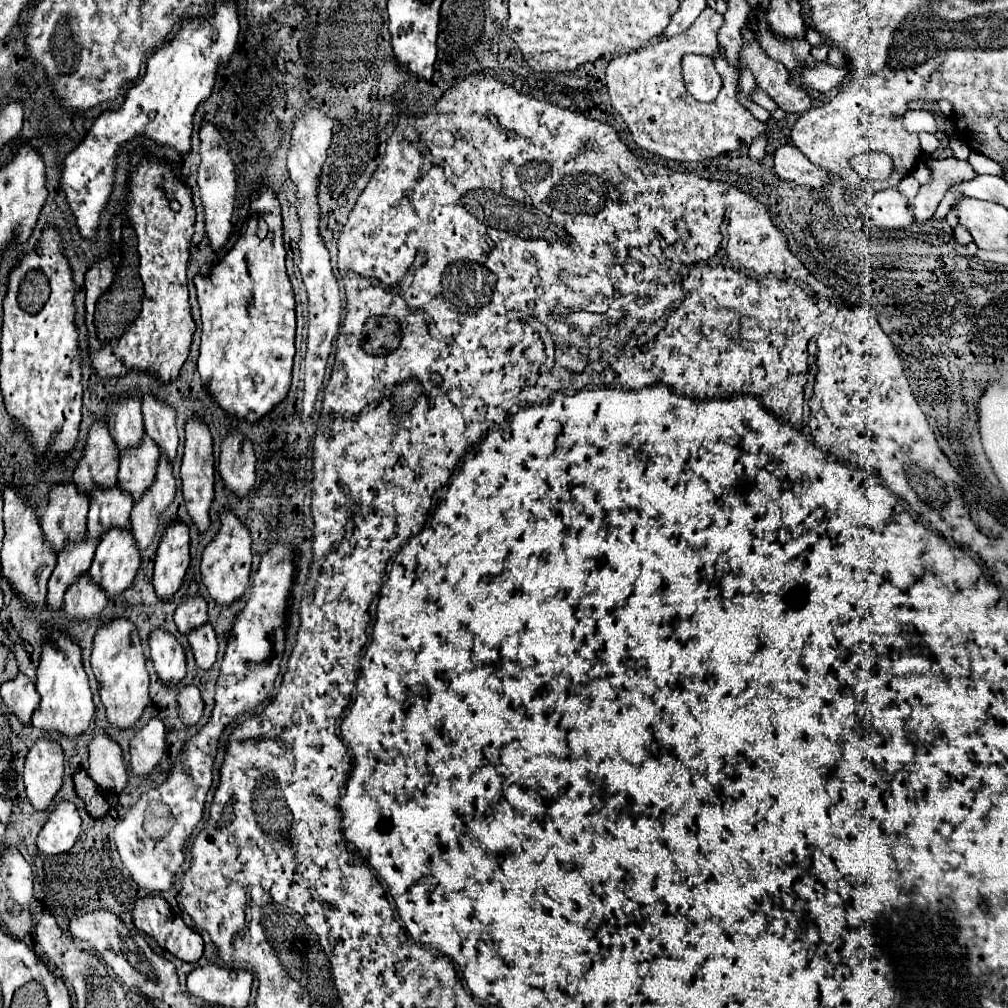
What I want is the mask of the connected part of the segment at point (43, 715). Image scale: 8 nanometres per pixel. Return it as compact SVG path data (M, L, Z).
M53 631L51 639L43 645L41 663L37 669L37 691L41 695L39 709L33 713L31 723L41 731L59 731L71 741L79 741L93 725L95 705L91 699L91 689L87 673L81 663L81 649L69 641L69 637Z

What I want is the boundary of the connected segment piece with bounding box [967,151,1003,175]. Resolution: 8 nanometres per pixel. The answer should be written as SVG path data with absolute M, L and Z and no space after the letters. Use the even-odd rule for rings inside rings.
M971 151L971 155L969 155L967 161L971 163L971 167L973 167L973 171L975 171L977 175L981 175L981 173L987 173L987 175L999 175L999 173L1003 173L1001 165L997 165L995 161L987 159L985 155L981 155L981 153L977 153L977 151Z

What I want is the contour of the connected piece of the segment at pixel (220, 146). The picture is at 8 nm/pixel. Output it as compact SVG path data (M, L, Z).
M203 123L199 135L201 135L201 165L197 175L197 187L205 211L205 235L209 239L209 247L213 249L213 253L217 253L227 243L227 237L231 233L231 215L235 207L235 169L227 151L227 143L211 123Z

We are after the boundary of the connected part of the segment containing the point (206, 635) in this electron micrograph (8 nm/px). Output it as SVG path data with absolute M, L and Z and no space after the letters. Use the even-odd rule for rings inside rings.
M207 623L207 625L191 631L187 635L187 639L191 643L197 665L203 671L209 671L215 665L215 659L217 659L217 637L215 637L213 627Z

